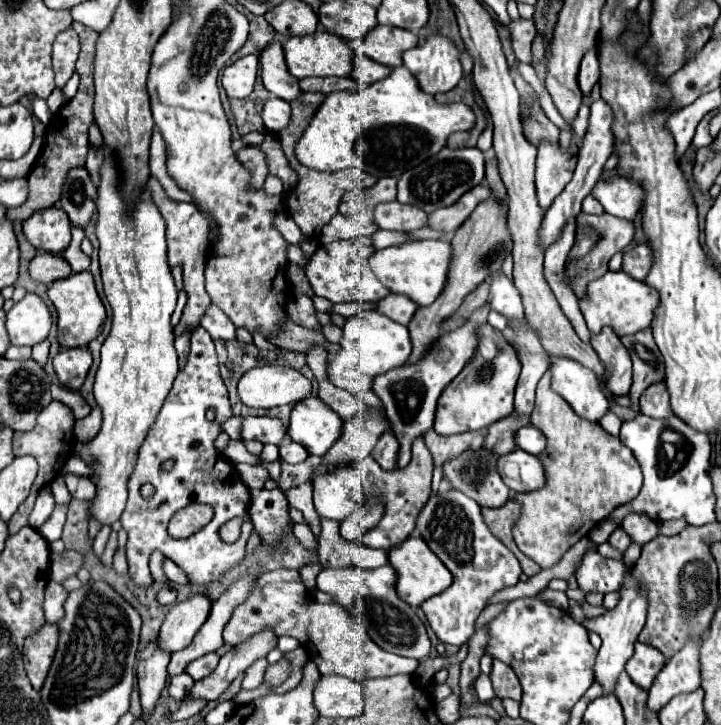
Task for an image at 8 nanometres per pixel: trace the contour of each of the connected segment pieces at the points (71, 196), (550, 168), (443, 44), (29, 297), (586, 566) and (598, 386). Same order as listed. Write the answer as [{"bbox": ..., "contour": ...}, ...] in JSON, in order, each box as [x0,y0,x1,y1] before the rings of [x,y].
[{"bbox":[62,168,98,228],"contour":[[[76,168],[70,170],[68,174],[68,184],[64,184],[64,194],[62,194],[62,210],[68,214],[72,226],[76,228],[86,228],[92,220],[92,216],[98,214],[96,208],[96,198],[98,192],[86,172],[86,168]]]},{"bbox":[536,142,576,210],"contour":[[[544,142],[538,148],[536,156],[536,196],[542,210],[548,210],[554,198],[566,188],[572,180],[572,170],[576,168],[576,158],[572,158],[572,150],[564,154],[558,146]]]},{"bbox":[402,34,462,94],"contour":[[[432,34],[418,42],[418,46],[402,54],[404,66],[418,78],[420,86],[428,94],[448,92],[462,78],[460,50],[456,44],[442,36]]]},{"bbox":[6,292,50,346],"contour":[[[28,292],[6,314],[6,330],[10,334],[10,342],[16,346],[34,346],[42,342],[48,336],[50,324],[50,310],[34,292]]]},{"bbox":[576,552,626,594],"contour":[[[588,552],[584,554],[582,566],[576,572],[576,578],[578,578],[578,588],[584,594],[590,594],[590,592],[606,594],[606,592],[620,590],[624,574],[626,574],[624,562],[602,558],[598,552]]]},{"bbox":[550,356,608,422],"contour":[[[552,356],[550,372],[552,388],[570,402],[572,410],[580,418],[598,422],[608,412],[608,396],[602,382],[596,378],[596,374],[592,374],[592,370],[568,358]]]}]

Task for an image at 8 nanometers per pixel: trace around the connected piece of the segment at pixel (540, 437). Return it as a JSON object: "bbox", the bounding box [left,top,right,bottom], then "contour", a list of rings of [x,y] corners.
{"bbox":[516,426,546,454],"contour":[[[524,426],[516,432],[516,444],[520,450],[530,454],[542,454],[546,450],[546,438],[536,426]]]}

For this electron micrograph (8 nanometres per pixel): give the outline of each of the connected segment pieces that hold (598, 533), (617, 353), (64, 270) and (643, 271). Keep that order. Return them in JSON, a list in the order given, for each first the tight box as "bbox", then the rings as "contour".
[{"bbox":[590,520,616,544],"contour":[[[604,520],[604,522],[600,522],[600,526],[596,526],[596,528],[590,532],[590,540],[592,540],[594,544],[604,544],[604,542],[608,540],[608,536],[614,532],[614,528],[616,528],[616,526],[612,526],[610,520]]]},{"bbox":[590,326,632,396],"contour":[[[606,326],[600,334],[590,338],[590,344],[606,366],[606,388],[614,396],[628,394],[632,386],[632,358],[618,334]]]},{"bbox":[30,252,72,284],"contour":[[[38,252],[30,262],[30,276],[44,284],[52,284],[54,280],[68,278],[70,274],[72,274],[72,268],[62,254]]]},{"bbox":[622,244,654,280],"contour":[[[638,244],[624,254],[622,270],[636,280],[644,280],[652,268],[652,262],[654,262],[654,254],[650,244]]]}]

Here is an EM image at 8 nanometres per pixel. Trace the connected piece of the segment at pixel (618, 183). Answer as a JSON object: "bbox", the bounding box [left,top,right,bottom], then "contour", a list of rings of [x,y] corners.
{"bbox":[592,178,646,220],"contour":[[[612,178],[608,182],[596,182],[592,196],[600,200],[608,214],[624,220],[634,220],[644,204],[646,192],[636,180]]]}

